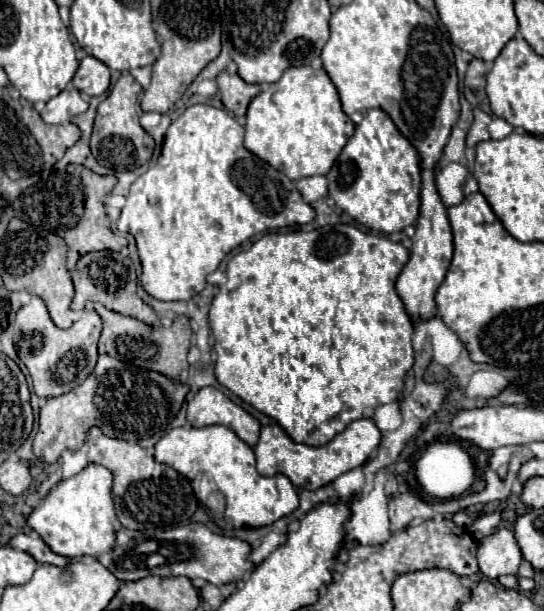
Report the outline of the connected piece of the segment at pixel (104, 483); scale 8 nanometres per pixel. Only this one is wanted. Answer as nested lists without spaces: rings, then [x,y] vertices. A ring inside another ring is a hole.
[[[88,464],[80,474],[62,480],[50,490],[40,506],[28,516],[28,526],[52,548],[66,558],[100,556],[114,546],[116,510],[112,500],[112,472],[100,464]]]

